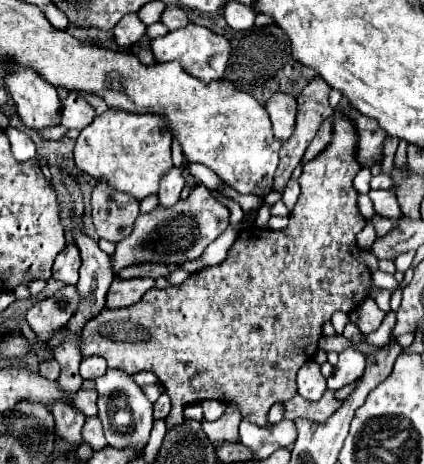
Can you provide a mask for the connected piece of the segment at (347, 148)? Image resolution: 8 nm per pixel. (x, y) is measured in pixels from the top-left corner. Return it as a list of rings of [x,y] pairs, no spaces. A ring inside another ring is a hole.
[[[336,109],[336,115],[334,115],[334,137],[332,137],[332,143],[328,145],[328,149],[324,149],[318,157],[314,157],[312,161],[308,161],[304,167],[302,167],[302,175],[300,175],[300,187],[302,187],[302,193],[298,197],[298,203],[296,207],[290,211],[290,217],[288,217],[288,227],[282,229],[282,231],[272,231],[272,229],[260,229],[256,225],[250,225],[246,229],[242,229],[236,237],[236,241],[232,243],[230,251],[228,251],[228,257],[224,263],[220,263],[218,267],[204,267],[196,273],[192,273],[182,285],[178,287],[166,287],[166,289],[150,289],[136,305],[130,305],[126,309],[102,309],[102,313],[94,319],[90,319],[86,325],[84,325],[84,333],[82,333],[82,339],[80,339],[80,347],[82,347],[82,355],[84,357],[90,357],[90,355],[100,355],[108,361],[108,367],[110,369],[122,369],[130,375],[134,373],[140,373],[140,371],[152,371],[156,373],[156,377],[160,379],[160,383],[164,385],[170,401],[172,401],[172,409],[166,417],[166,429],[170,431],[174,425],[180,425],[184,421],[184,407],[194,403],[194,401],[204,401],[204,399],[216,399],[216,401],[222,401],[222,403],[234,403],[240,413],[242,413],[242,419],[254,423],[254,425],[268,425],[266,421],[266,415],[270,411],[270,407],[274,403],[280,403],[280,401],[288,401],[290,397],[296,395],[296,373],[298,369],[304,365],[304,361],[310,361],[316,351],[318,351],[318,341],[322,337],[322,325],[330,321],[332,313],[334,311],[344,311],[344,313],[350,313],[354,309],[358,309],[358,305],[370,295],[370,285],[372,285],[372,273],[370,269],[366,267],[366,263],[360,259],[358,255],[358,243],[356,243],[356,235],[364,229],[366,221],[364,217],[360,215],[358,207],[356,207],[356,199],[358,199],[358,193],[356,189],[352,187],[352,181],[356,177],[356,173],[360,171],[360,165],[356,161],[356,139],[354,137],[354,125],[350,125],[350,121],[346,121],[346,117],[340,117],[338,113],[340,109]]]

